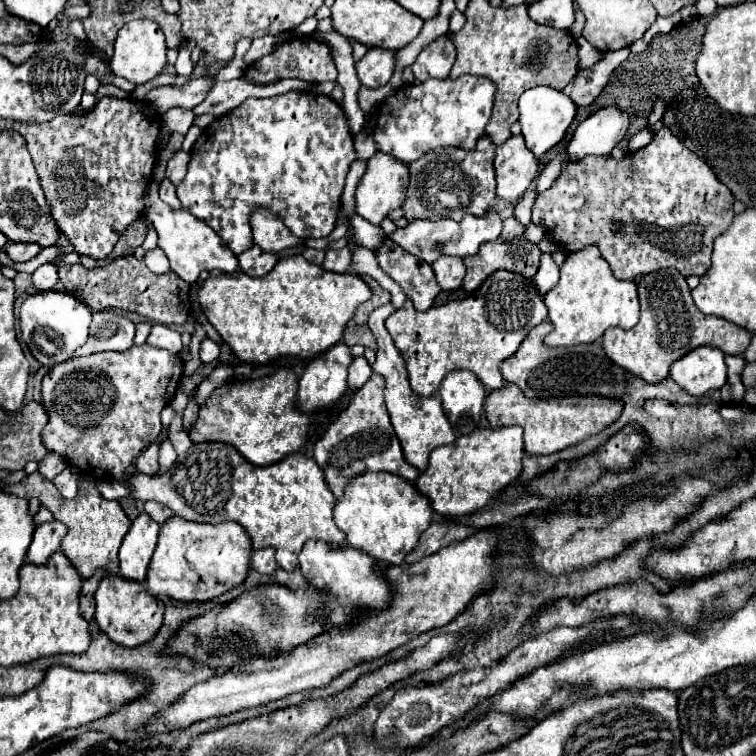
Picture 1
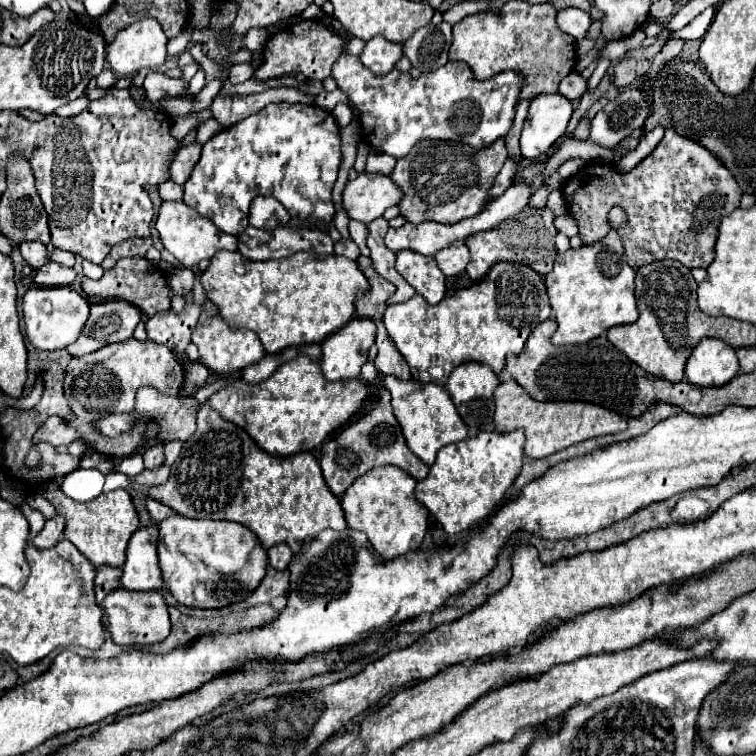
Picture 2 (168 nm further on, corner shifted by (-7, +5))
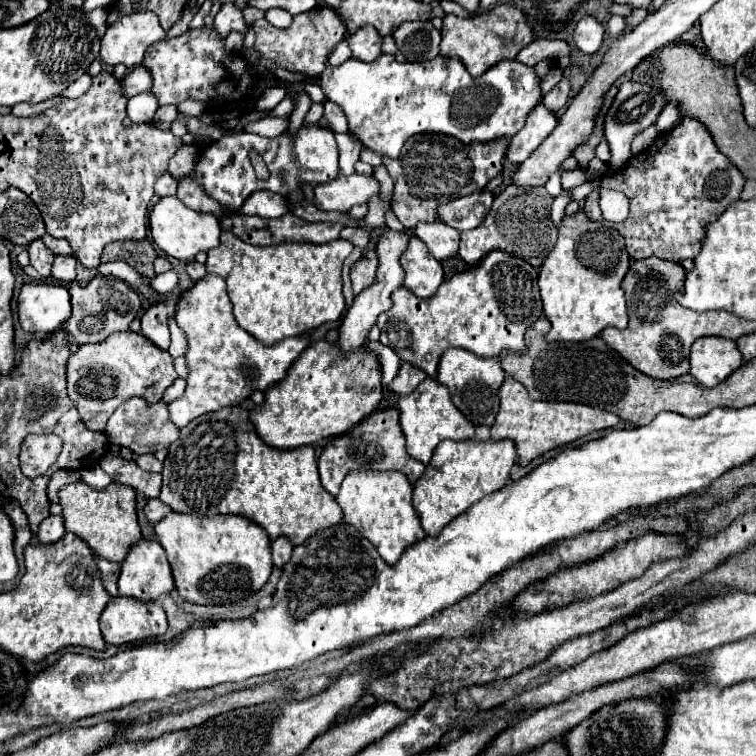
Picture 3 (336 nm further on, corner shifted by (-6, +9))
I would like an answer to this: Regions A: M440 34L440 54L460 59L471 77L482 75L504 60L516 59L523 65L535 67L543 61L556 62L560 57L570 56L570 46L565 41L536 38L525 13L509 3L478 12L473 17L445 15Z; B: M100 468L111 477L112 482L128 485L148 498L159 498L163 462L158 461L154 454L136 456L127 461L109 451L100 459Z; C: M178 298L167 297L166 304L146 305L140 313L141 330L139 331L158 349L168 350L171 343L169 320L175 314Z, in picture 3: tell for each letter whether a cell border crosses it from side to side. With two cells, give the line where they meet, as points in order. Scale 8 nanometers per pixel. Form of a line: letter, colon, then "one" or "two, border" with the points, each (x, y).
A: two, border (535, 37), (515, 55), (516, 58)
B: two, border (133, 459), (140, 468), (160, 473)
C: one

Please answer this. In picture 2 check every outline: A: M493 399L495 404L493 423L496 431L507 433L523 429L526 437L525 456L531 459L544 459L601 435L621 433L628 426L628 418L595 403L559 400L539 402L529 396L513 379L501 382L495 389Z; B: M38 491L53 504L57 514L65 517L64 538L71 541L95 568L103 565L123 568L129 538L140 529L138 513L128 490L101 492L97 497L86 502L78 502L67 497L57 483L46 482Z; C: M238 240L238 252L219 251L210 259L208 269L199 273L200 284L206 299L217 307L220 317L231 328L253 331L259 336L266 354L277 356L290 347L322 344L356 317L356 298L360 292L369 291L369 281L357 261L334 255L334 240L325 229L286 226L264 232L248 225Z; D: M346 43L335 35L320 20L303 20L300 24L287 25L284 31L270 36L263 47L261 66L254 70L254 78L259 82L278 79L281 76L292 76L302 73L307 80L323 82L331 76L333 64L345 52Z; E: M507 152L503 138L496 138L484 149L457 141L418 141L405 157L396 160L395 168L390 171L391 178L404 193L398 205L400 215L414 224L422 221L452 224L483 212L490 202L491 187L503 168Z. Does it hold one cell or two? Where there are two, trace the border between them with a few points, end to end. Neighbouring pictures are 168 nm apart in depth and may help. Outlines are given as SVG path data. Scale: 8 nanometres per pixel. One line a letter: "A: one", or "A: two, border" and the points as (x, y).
A: one
B: one
C: two, border (237, 252), (249, 260), (282, 258), (298, 250), (311, 251), (318, 256), (333, 254)
D: one
E: one

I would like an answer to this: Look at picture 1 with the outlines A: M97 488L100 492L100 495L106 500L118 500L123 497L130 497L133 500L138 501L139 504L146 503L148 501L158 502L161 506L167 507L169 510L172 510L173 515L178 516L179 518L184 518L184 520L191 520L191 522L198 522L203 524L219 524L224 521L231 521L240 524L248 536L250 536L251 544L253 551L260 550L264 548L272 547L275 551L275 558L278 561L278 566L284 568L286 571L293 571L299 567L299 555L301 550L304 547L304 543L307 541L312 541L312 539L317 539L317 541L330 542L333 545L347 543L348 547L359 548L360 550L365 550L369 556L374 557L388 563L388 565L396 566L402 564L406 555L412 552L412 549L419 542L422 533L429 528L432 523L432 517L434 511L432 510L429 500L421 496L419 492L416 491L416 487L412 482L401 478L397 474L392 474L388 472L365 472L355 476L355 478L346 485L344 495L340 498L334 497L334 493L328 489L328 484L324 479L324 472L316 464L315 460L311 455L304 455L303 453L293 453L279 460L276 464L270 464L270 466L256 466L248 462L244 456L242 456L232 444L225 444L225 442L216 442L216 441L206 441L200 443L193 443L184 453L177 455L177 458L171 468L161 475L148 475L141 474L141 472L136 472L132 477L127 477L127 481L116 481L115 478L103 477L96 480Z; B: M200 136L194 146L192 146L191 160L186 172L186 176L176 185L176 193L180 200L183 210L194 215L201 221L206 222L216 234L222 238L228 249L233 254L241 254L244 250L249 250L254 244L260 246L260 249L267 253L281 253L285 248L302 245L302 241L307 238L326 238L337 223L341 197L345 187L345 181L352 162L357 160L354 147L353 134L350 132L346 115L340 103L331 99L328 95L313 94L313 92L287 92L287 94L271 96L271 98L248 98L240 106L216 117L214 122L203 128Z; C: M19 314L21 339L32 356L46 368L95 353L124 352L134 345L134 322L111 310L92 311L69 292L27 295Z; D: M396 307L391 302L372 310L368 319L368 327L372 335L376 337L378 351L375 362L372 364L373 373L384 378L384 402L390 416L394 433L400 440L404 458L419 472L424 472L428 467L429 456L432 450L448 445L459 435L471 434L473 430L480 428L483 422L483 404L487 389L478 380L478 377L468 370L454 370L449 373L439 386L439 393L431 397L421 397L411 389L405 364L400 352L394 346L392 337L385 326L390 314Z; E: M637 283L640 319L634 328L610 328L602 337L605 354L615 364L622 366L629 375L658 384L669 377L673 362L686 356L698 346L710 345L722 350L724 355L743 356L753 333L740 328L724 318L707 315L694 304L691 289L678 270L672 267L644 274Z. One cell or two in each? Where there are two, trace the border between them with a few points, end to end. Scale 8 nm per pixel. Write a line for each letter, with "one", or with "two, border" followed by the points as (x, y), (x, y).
A: two, border (337, 499), (332, 510), (333, 522), (345, 535), (346, 542)
B: two, border (302, 240), (269, 209), (256, 208), (250, 213), (252, 240), (255, 243)
C: two, border (93, 311), (91, 313), (87, 339), (70, 356), (71, 358)
D: two, border (438, 394), (447, 420), (451, 428), (458, 435)
E: one

